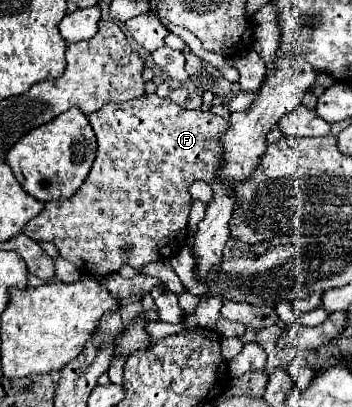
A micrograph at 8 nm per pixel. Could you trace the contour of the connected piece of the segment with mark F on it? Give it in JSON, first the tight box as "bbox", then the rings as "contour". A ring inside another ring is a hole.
{"bbox":[23,95,229,277],"contour":[[[143,95],[127,103],[107,103],[101,111],[91,113],[89,121],[99,143],[91,173],[71,199],[49,201],[45,209],[25,225],[23,233],[35,241],[51,241],[63,259],[91,277],[117,273],[123,265],[141,269],[147,263],[169,259],[185,247],[187,241],[187,217],[191,209],[189,185],[195,181],[211,183],[215,179],[223,155],[219,141],[229,127],[227,119],[211,111],[183,109],[169,97]],[[125,245],[131,247],[127,255],[121,253]]]}

